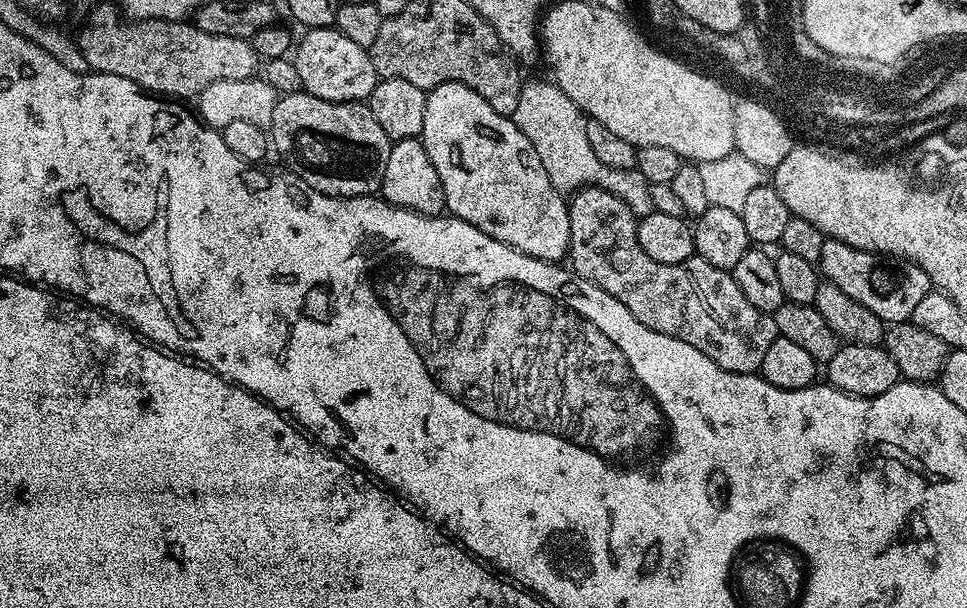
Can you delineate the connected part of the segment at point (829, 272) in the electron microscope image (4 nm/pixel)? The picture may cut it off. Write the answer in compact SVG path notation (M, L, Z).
M825 239L822 254L818 261L818 271L825 281L845 294L850 294L854 302L860 302L885 325L902 324L911 321L918 302L926 298L926 294L933 291L932 279L913 260L906 260L899 256L881 256L880 253L858 250L846 246L841 240Z

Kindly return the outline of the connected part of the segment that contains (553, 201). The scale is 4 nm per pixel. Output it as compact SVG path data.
M446 82L431 89L426 95L426 118L422 122L419 139L424 142L438 178L442 178L444 206L451 215L462 222L470 222L482 234L490 234L498 242L530 254L530 258L560 262L567 257L570 246L569 201L550 182L537 151L510 116L498 114L470 86L462 82Z

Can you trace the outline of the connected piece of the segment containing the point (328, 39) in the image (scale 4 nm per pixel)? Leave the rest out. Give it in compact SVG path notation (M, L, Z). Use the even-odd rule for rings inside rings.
M335 26L310 28L303 34L294 48L301 89L314 98L326 98L326 102L367 101L378 79L371 51L346 38Z

